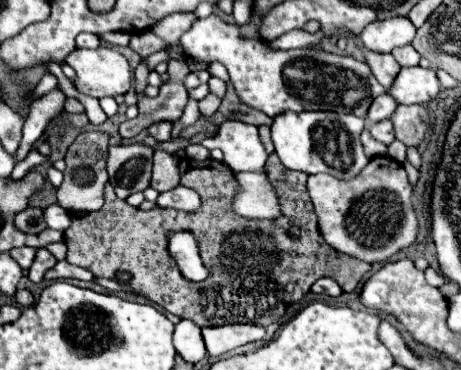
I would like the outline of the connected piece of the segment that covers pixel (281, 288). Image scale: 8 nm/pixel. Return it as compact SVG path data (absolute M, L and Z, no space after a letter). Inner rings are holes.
M276 154L268 156L266 162L266 176L276 188L276 194L280 198L280 208L282 216L276 220L256 220L248 222L244 218L238 218L232 212L232 198L236 194L236 178L234 172L224 164L216 160L190 160L182 158L180 160L180 172L182 172L182 184L186 188L192 188L200 194L202 206L196 212L178 212L178 210L164 210L164 208L152 208L152 210L138 210L132 208L126 200L116 198L112 184L106 184L106 202L102 210L98 212L84 212L78 216L72 216L72 226L64 232L64 242L68 246L68 256L66 260L74 266L90 270L94 276L104 276L104 278L116 278L118 272L128 272L132 278L128 284L144 298L156 302L162 306L166 312L192 320L194 324L202 326L224 326L224 324L258 324L258 326L270 326L282 314L286 312L286 306L292 302L298 302L308 294L310 286L318 278L332 278L340 284L342 292L354 292L362 276L370 270L368 262L362 262L358 258L348 258L340 252L336 252L332 246L324 242L324 238L318 232L318 220L306 190L306 174L304 172L294 172L286 170L282 162L278 160ZM256 228L256 238L258 238L258 250L254 250L254 244L244 246L242 236L246 230ZM188 230L194 232L200 244L200 256L204 266L208 268L208 278L204 282L190 282L184 280L180 268L176 266L174 258L170 256L166 248L166 240L172 232Z

